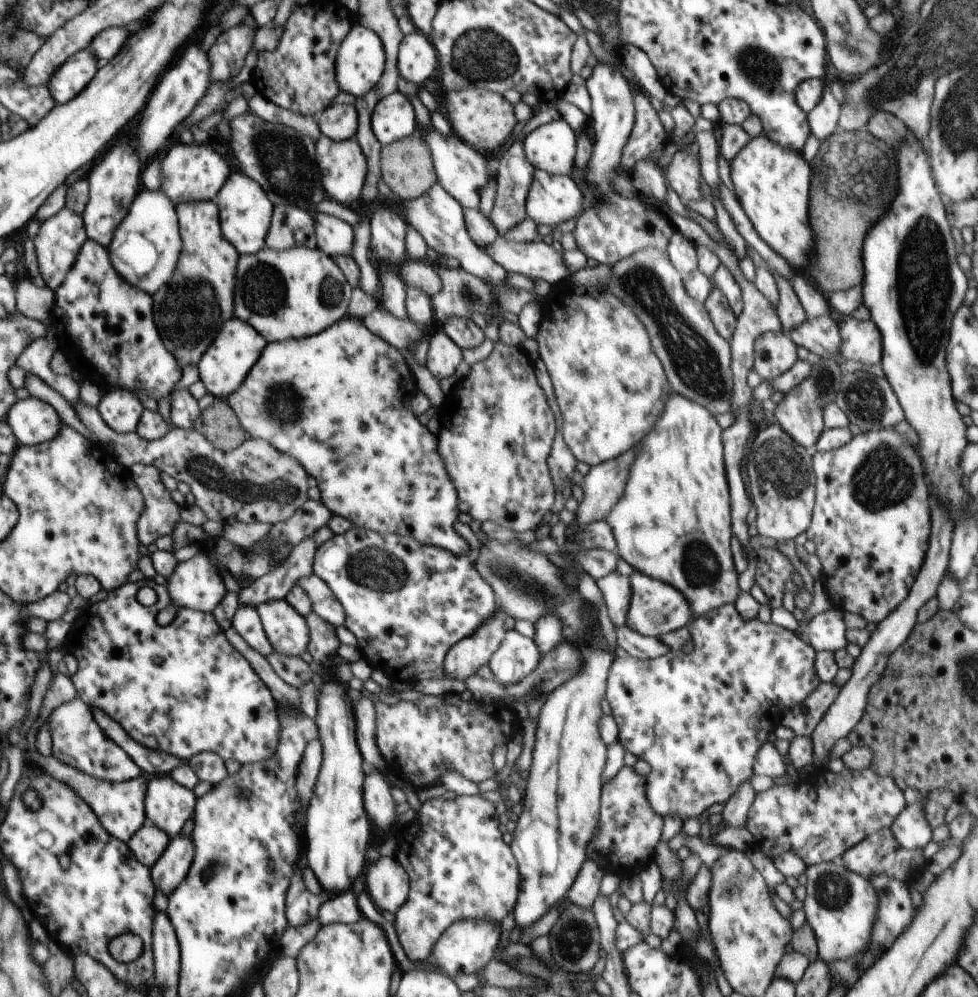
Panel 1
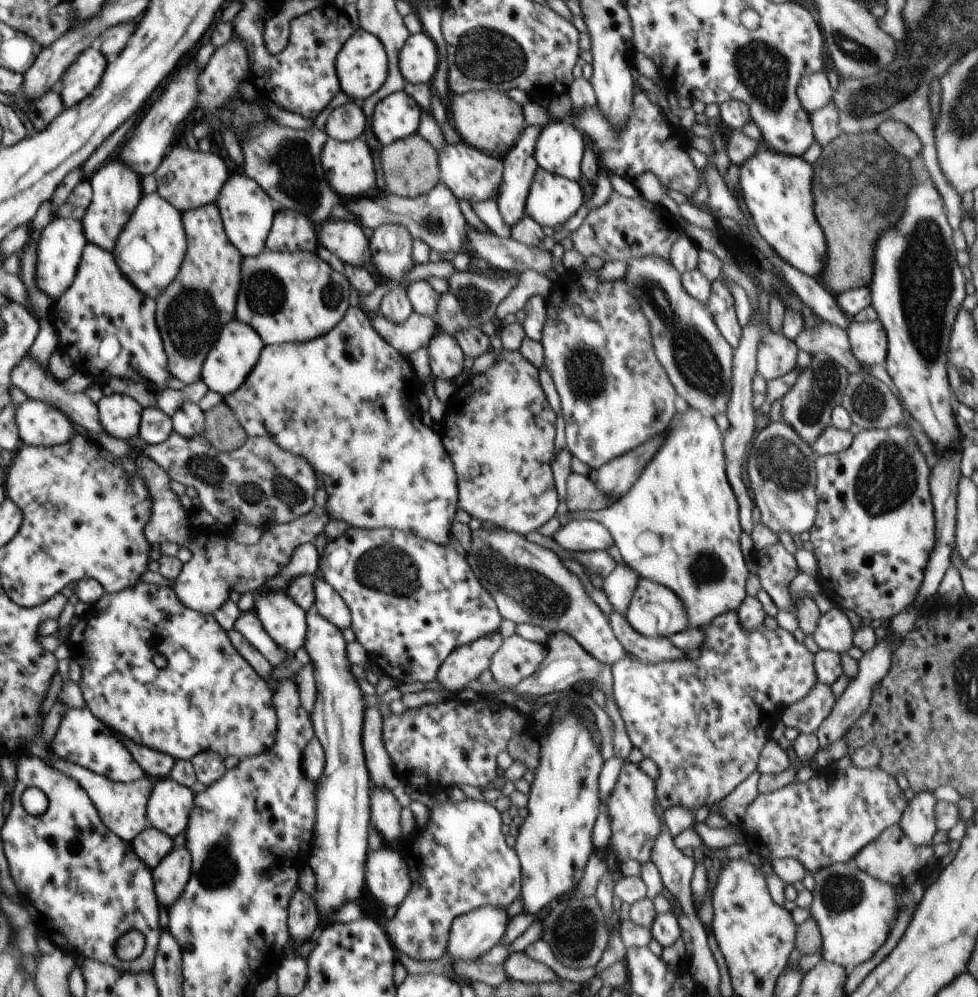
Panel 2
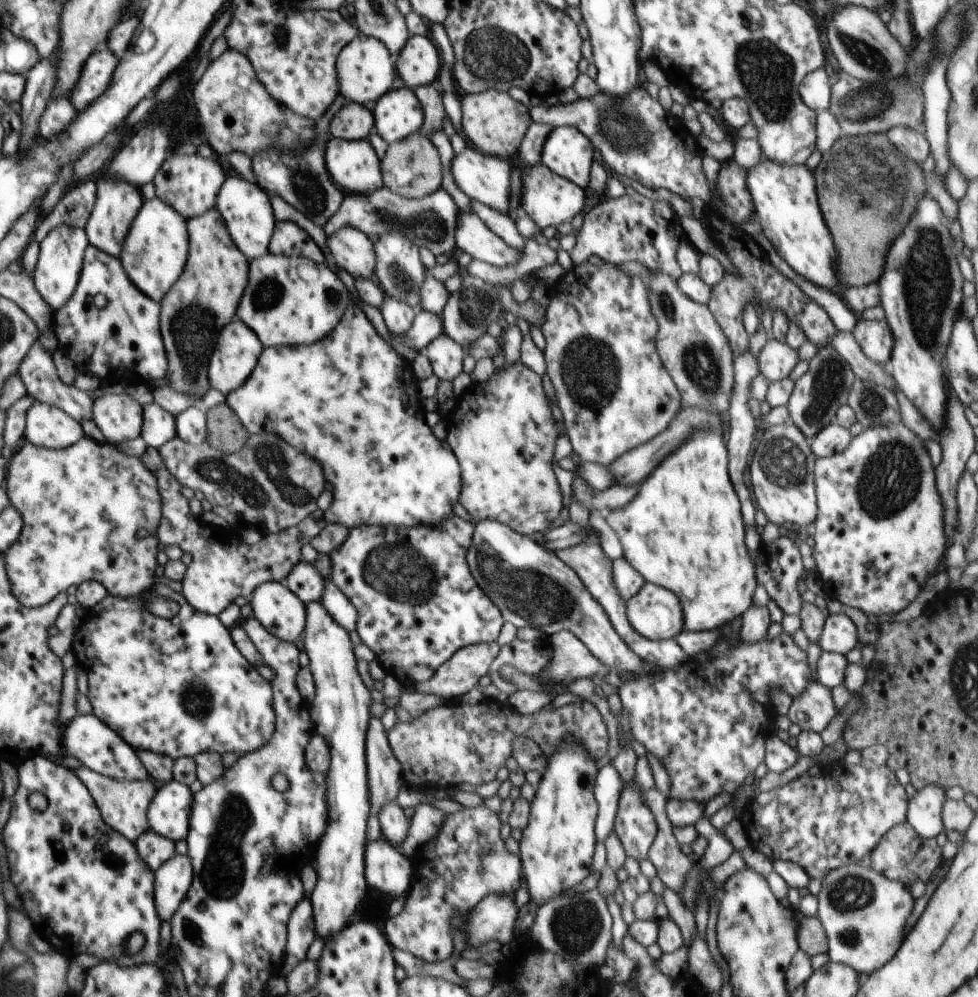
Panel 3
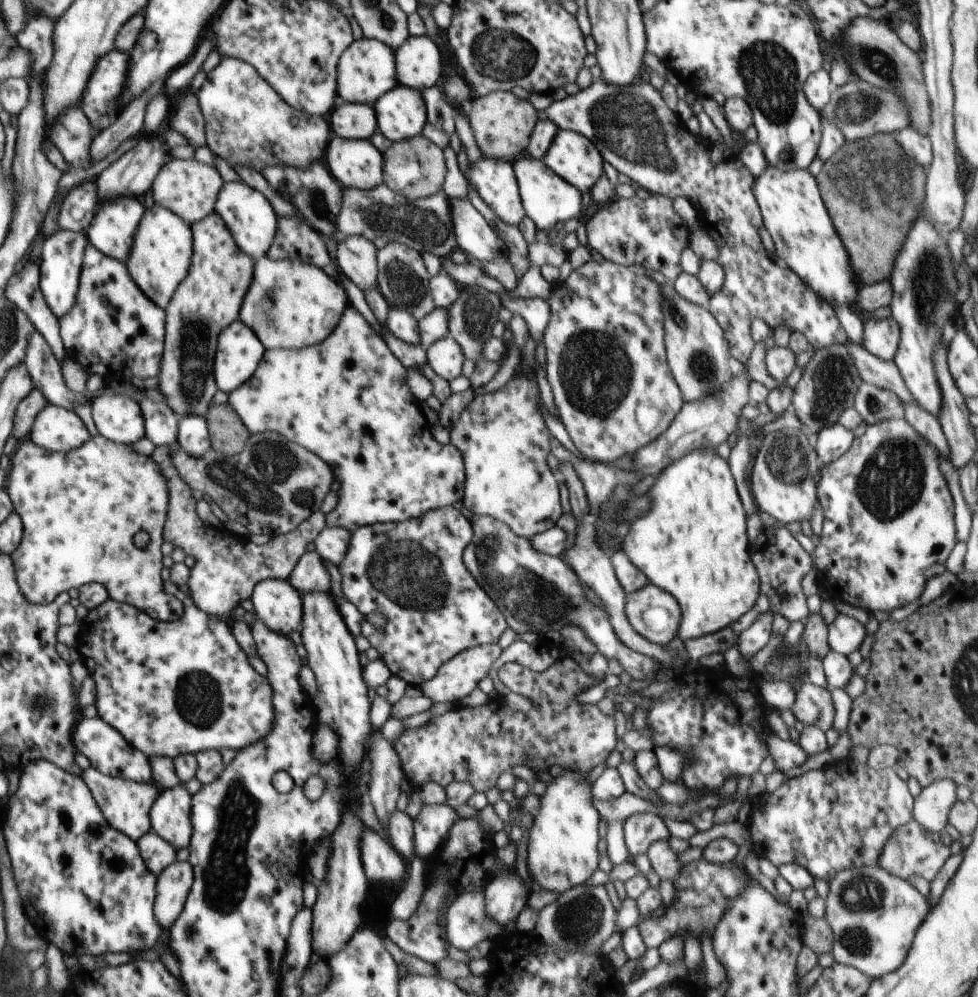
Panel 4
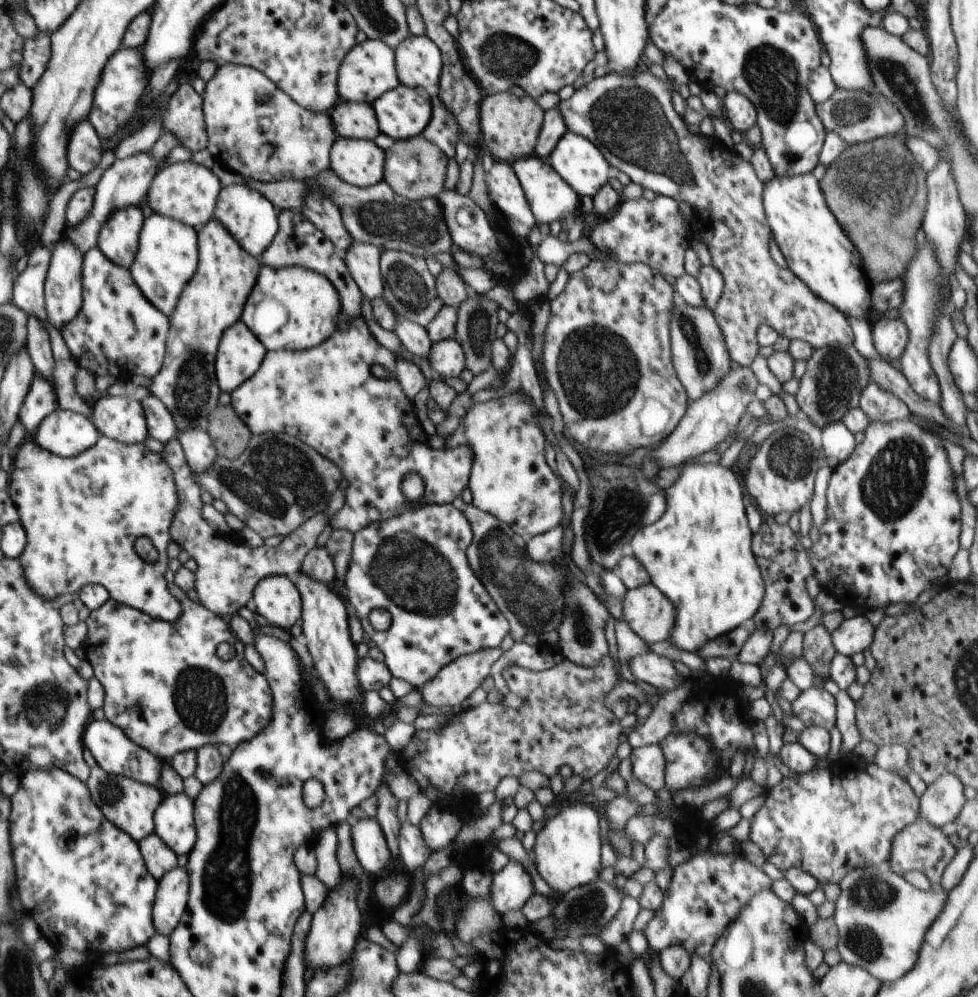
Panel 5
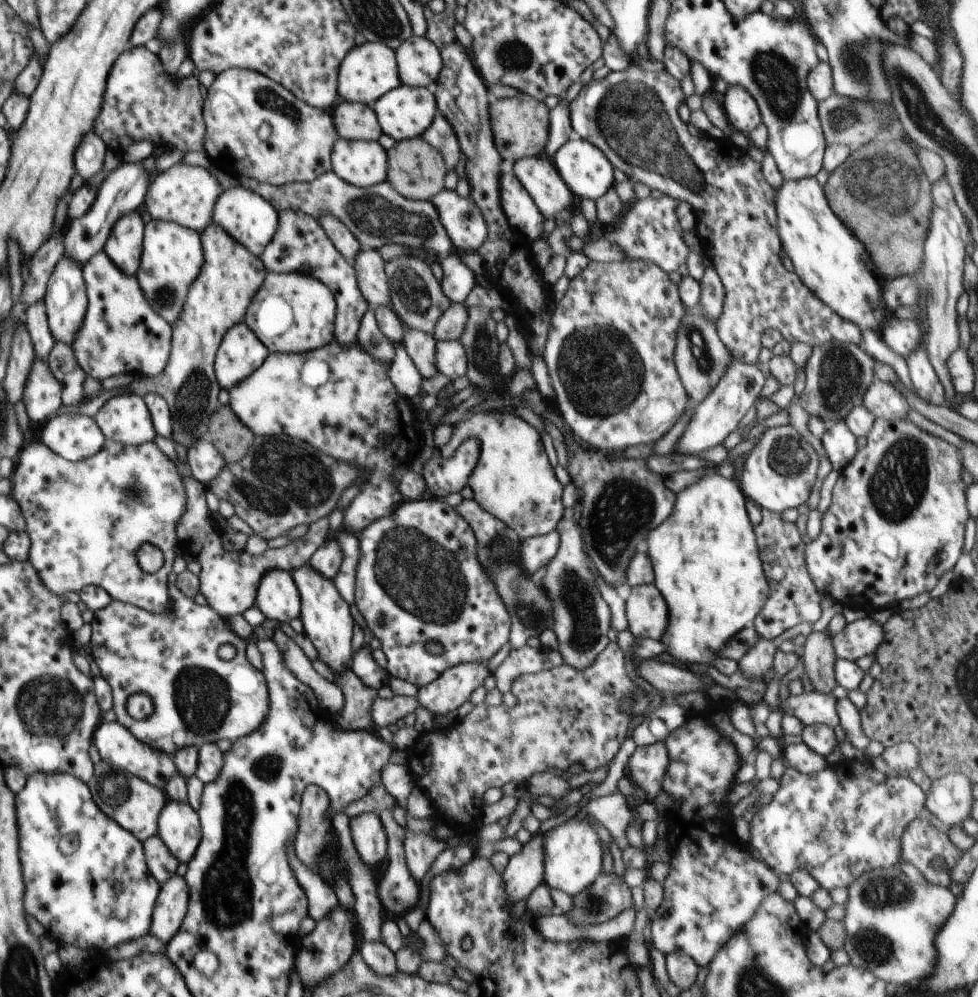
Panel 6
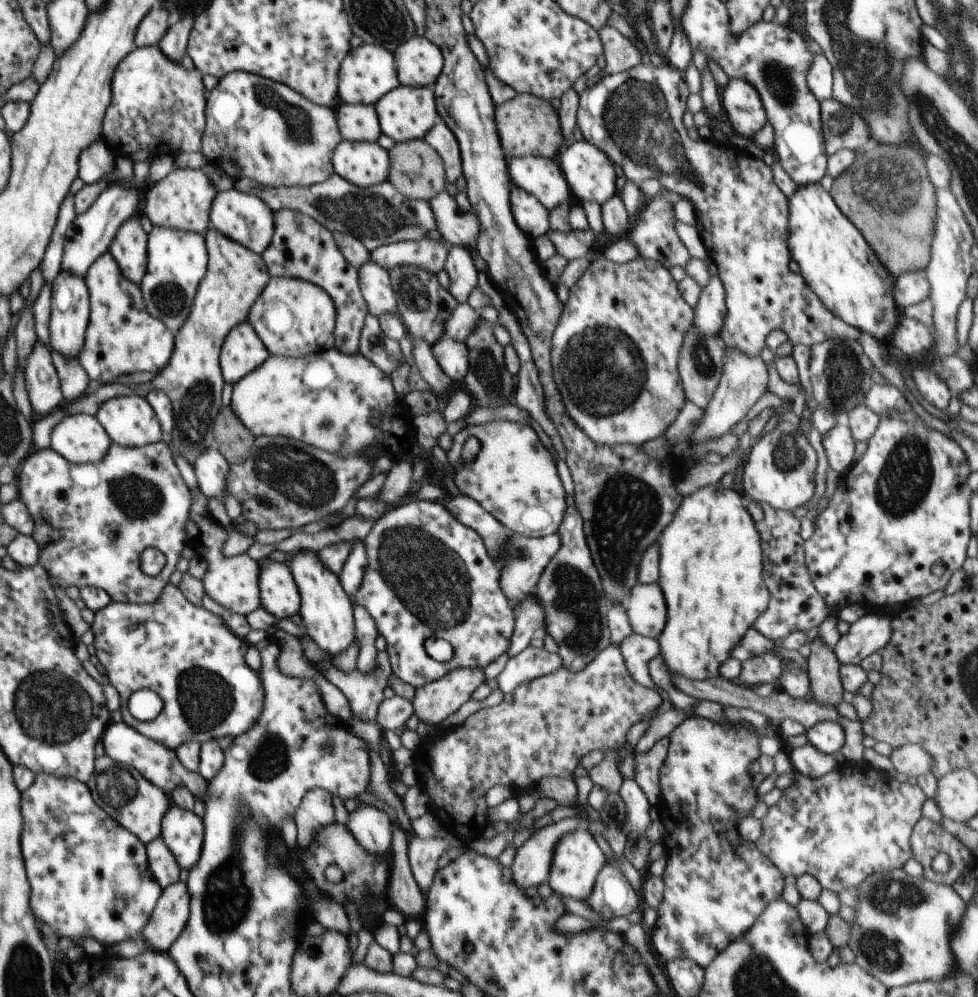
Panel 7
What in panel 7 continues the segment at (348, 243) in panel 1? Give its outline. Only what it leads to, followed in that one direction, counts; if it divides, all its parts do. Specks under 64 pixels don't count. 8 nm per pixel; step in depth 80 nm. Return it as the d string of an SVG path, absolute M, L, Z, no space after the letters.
M370 260L359 270L359 287L369 314L378 318L385 314L398 317L397 298L389 272Z

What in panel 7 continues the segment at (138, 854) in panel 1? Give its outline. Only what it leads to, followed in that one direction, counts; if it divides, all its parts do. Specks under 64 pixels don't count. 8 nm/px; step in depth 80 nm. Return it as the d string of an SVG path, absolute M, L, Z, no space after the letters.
M161 836L156 837L145 847L151 873L155 876L158 884L162 888L166 888L171 884L177 883L180 878L181 868L163 838Z

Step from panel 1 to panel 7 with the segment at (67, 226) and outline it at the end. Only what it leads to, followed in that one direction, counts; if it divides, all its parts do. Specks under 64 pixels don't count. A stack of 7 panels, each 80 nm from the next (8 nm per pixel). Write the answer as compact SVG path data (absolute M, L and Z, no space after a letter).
M60 271L54 278L49 320L49 346L52 351L65 359L78 359L82 352L85 332L88 328L91 310L89 309L89 290L85 280L68 271Z

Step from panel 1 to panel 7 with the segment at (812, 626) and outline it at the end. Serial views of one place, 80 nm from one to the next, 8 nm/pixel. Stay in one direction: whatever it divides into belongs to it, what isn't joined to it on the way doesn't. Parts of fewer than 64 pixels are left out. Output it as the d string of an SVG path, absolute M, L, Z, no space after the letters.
M865 614L851 624L847 634L841 635L833 651L841 665L859 665L864 658L884 648L892 634L890 617Z

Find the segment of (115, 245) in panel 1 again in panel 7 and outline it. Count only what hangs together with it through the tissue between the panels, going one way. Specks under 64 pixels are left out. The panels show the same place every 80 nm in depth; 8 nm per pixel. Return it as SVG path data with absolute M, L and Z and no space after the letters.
M154 227L147 236L147 271L139 284L148 312L175 334L190 316L191 306L209 263L205 236L195 232Z

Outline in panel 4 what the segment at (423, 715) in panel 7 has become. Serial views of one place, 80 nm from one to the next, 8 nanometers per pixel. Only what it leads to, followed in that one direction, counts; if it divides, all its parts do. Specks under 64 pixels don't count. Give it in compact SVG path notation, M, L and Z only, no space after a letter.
M486 644L468 648L442 664L434 678L422 682L420 684L421 692L434 703L446 704L446 702L450 702L450 704L459 705L462 699L468 696L483 678L489 676L492 664L501 656L502 652L503 650L498 644Z

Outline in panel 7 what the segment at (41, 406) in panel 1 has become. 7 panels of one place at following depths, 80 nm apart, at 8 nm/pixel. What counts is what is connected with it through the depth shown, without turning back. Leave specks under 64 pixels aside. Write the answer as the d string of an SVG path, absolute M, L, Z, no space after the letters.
M68 415L56 425L51 435L51 447L75 465L95 463L105 457L113 440L96 416Z

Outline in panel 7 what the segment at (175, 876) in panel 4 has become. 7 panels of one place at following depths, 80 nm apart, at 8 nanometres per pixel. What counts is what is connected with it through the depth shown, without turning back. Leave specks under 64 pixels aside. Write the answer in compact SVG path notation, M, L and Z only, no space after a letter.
M178 881L163 888L140 938L154 951L168 952L189 919L190 899L186 883Z

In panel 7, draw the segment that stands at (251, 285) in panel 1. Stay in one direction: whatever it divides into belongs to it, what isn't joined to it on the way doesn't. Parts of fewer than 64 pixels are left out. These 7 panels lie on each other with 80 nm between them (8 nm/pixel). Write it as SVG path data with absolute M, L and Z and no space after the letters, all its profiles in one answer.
M276 277L251 306L247 320L270 355L302 358L334 348L335 316L333 300L323 288L297 278Z

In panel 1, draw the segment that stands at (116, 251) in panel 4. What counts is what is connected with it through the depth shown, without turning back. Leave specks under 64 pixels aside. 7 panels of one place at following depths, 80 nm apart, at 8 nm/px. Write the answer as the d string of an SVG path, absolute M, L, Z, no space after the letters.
M116 144L102 156L102 160L88 174L90 194L84 212L81 214L87 238L108 248L114 231L127 215L136 195L142 190L140 160L130 144Z

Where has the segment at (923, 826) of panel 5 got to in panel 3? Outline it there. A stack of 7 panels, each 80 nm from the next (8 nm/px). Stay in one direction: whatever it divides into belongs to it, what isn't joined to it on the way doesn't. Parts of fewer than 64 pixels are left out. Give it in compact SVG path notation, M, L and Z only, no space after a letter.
M903 823L894 826L893 829L888 830L882 836L881 842L878 842L878 845L874 848L872 856L867 858L865 862L870 865L870 870L910 888L917 881L928 883L932 874L940 869L943 860L942 848L938 846L936 837L921 840L921 837L914 832L914 828L909 823Z

